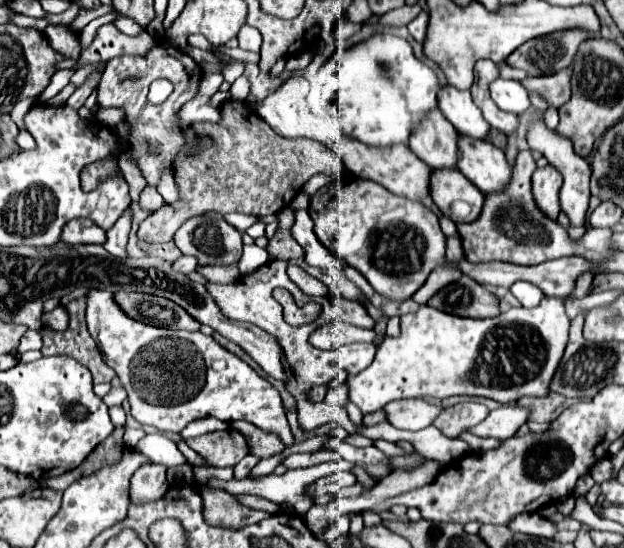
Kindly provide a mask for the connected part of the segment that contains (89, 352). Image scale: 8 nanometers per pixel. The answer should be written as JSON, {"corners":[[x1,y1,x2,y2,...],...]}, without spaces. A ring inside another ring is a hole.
{"corners":[[86,295,70,301,64,305,68,313,68,329,64,331,54,331,50,327,42,327,42,355,68,355,82,363,84,367,90,369,94,383,102,381,112,381,116,377,116,371,110,369,104,361,102,355,98,355,98,347,90,333,86,333,86,321,84,321,84,311,86,311]]}

